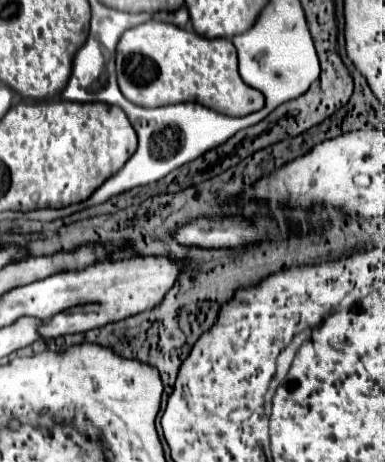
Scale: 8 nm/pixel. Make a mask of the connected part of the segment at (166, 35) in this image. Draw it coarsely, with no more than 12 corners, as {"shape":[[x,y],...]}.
{"shape":[[148,21],[116,47],[122,95],[194,101],[230,117],[264,107],[230,39]]}

